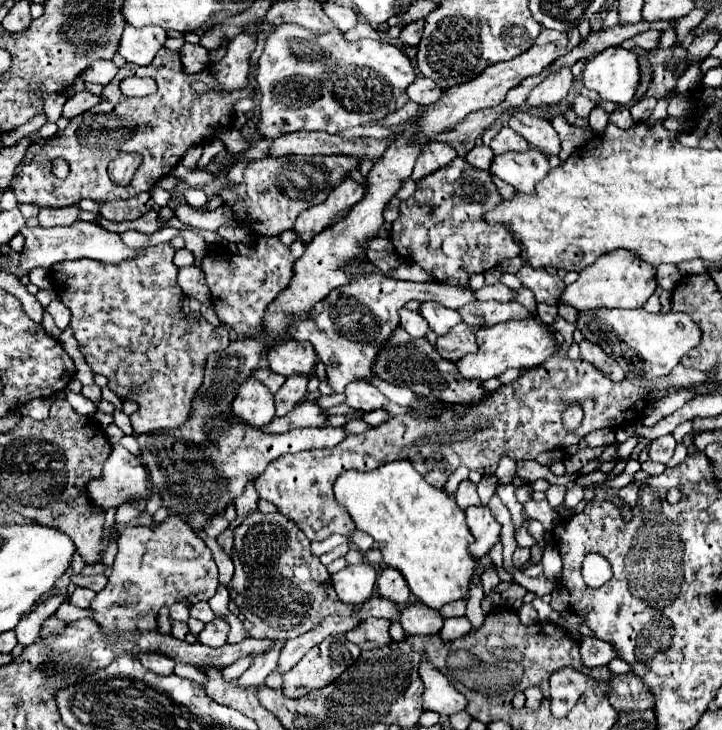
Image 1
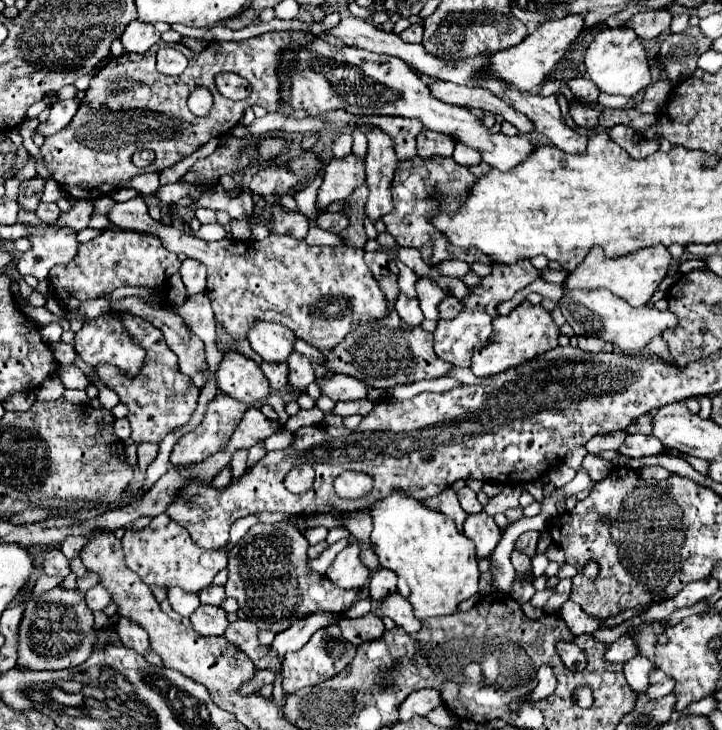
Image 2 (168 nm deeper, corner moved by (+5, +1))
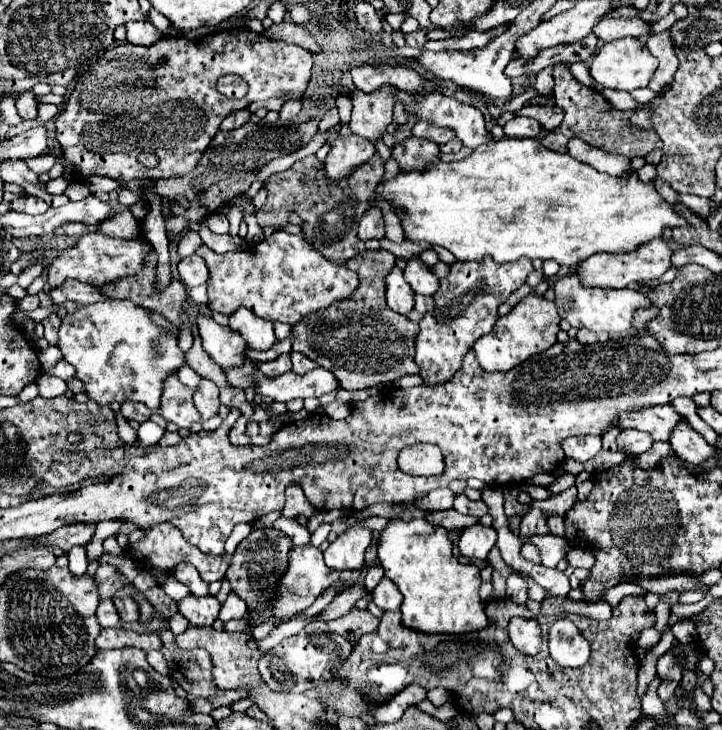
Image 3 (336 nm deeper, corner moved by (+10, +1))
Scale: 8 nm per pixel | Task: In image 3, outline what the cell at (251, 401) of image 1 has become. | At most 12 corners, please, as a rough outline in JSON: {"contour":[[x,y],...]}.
{"contour":[[198,313],[204,349],[222,369],[242,365],[246,341]]}

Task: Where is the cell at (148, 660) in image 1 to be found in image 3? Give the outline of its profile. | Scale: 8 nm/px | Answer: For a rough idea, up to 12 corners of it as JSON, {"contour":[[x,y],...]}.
{"contour":[[114,597],[122,621],[140,617],[132,597]]}

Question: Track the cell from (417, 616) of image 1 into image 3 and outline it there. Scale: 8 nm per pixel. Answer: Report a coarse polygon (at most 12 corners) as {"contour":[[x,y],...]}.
{"contour":[[388,577],[374,587],[372,601],[382,611],[398,611],[402,595]]}

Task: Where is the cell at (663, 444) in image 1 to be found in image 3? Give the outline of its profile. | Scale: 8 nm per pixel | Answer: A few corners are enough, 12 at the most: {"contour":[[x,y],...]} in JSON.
{"contour":[[626,429],[616,439],[622,453],[640,455],[652,447],[652,437]]}

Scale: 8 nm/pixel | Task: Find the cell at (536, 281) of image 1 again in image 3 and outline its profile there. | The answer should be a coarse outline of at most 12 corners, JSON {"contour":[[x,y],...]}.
{"contour":[[456,261],[420,321],[416,365],[448,383],[532,261]]}

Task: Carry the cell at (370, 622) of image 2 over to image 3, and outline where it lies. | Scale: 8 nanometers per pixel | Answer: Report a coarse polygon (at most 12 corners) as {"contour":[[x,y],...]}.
{"contour":[[360,609],[328,621],[332,633],[352,645],[378,629],[378,619]]}

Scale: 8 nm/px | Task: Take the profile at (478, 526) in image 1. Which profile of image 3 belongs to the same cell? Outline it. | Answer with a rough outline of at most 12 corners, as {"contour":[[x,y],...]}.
{"contour":[[484,525],[462,529],[464,557],[486,561],[496,531]]}

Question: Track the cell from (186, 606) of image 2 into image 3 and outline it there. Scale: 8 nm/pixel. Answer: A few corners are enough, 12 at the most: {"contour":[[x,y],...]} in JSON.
{"contour":[[174,575],[162,585],[164,593],[180,601],[190,591]]}

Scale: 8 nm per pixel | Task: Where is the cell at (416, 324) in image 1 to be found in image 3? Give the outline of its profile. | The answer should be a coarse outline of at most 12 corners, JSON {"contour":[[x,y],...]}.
{"contour":[[400,267],[386,275],[386,301],[402,315],[414,309],[414,291]]}

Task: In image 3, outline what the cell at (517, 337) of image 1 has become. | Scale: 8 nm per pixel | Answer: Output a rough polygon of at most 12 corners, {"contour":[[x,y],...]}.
{"contour":[[530,293],[474,343],[488,371],[552,347],[554,301]]}

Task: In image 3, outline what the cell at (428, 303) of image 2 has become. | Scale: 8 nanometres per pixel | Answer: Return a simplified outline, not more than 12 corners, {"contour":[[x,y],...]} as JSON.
{"contour":[[420,259],[404,267],[404,277],[420,295],[434,295],[438,277]]}

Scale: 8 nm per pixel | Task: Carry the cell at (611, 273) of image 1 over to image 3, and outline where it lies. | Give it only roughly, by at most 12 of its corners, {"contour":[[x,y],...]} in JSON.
{"contour":[[656,237],[630,253],[596,253],[576,273],[584,285],[624,289],[670,269]]}

